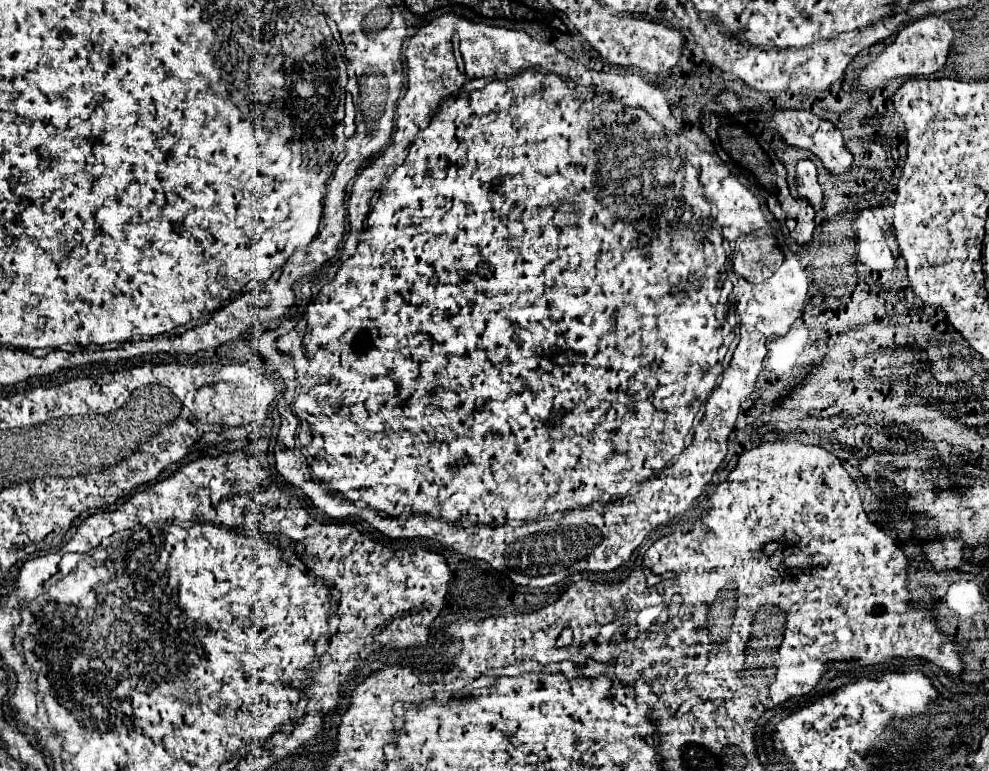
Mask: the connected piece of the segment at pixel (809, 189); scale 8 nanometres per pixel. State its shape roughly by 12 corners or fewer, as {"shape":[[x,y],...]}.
{"shape":[[809,160],[797,164],[797,192],[819,206],[823,190],[816,165]]}

